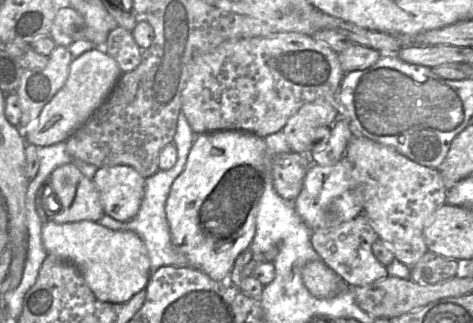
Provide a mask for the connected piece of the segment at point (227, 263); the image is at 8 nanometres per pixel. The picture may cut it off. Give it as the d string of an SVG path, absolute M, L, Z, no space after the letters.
M245 131L198 134L183 172L173 182L165 205L173 246L188 259L189 268L205 273L217 282L227 282L240 253L248 249L256 231L257 208L265 189L266 143Z

